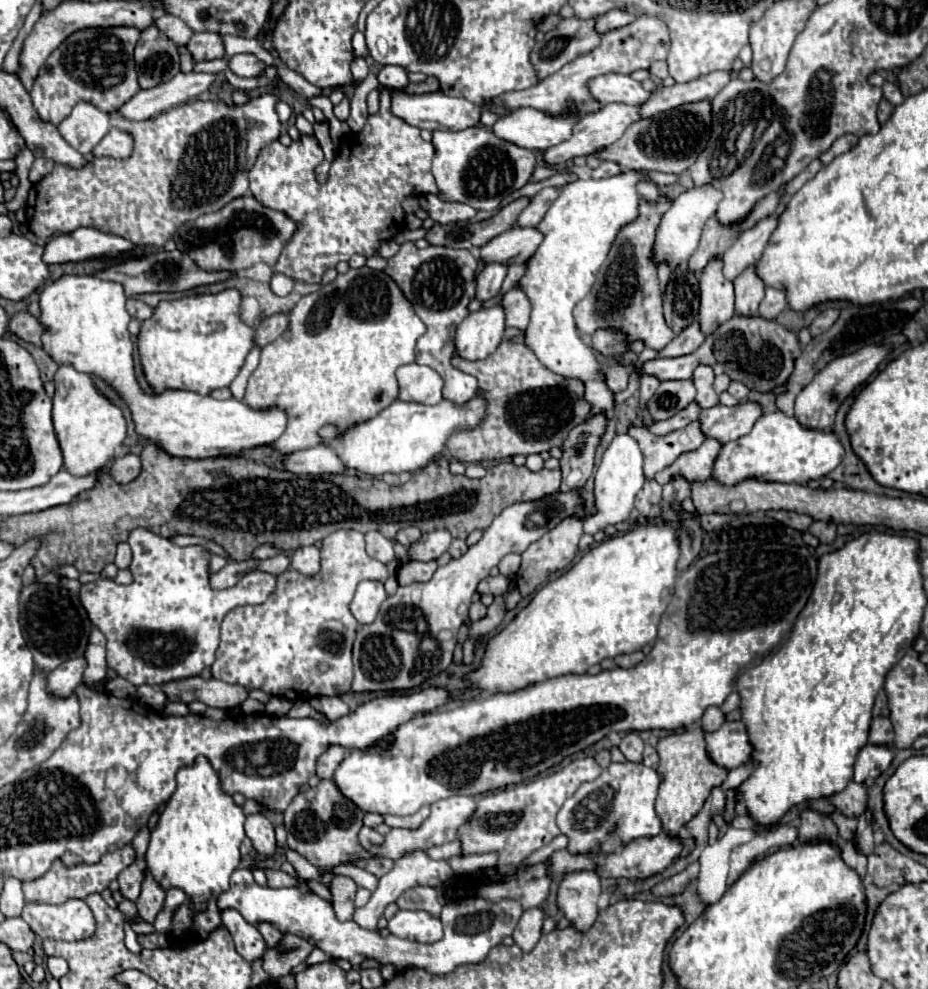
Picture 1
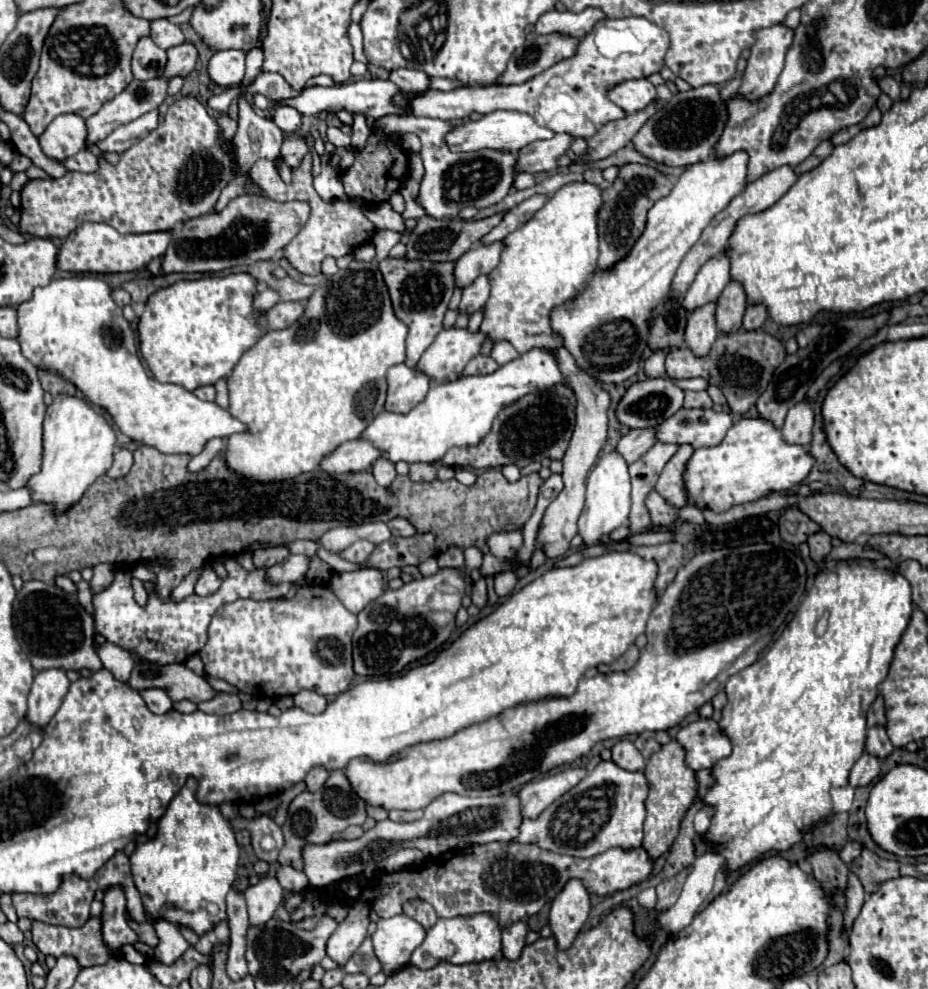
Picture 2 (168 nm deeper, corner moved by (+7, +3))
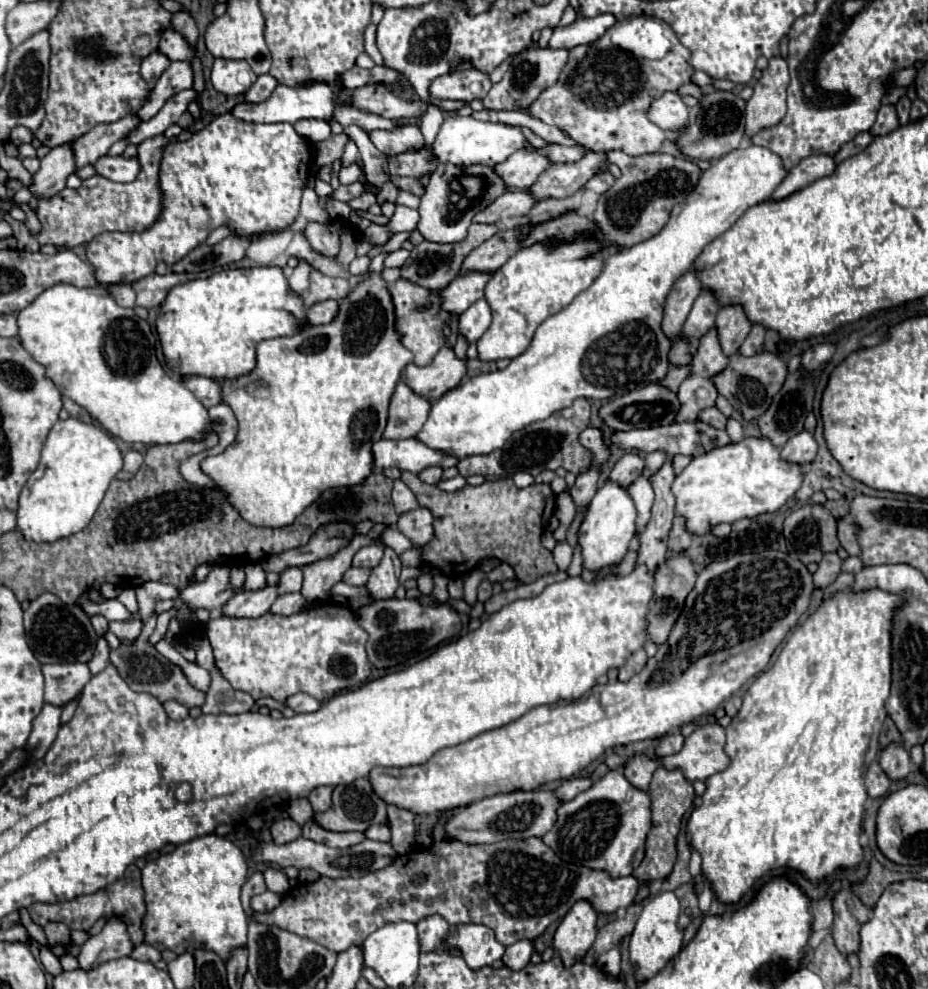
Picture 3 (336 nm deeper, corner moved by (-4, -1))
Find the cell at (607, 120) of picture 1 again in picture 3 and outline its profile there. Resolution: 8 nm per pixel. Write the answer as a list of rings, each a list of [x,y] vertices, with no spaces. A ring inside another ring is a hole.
[[[521,149],[515,151],[507,161],[495,165],[495,171],[507,187],[529,189],[549,165],[551,161],[537,149]]]

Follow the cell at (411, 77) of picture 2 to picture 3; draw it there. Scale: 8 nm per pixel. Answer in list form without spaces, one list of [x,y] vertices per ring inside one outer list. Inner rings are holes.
[[[477,69],[467,71],[451,71],[443,77],[437,77],[429,85],[431,97],[441,99],[461,99],[471,103],[473,99],[483,99],[491,89],[491,81],[485,73]]]

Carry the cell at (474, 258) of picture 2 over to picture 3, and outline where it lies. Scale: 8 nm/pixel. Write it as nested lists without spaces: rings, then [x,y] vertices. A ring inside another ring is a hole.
[[[467,271],[465,275],[455,277],[455,281],[441,291],[441,307],[449,313],[463,313],[471,303],[483,297],[485,285],[491,277],[493,273],[487,271]]]

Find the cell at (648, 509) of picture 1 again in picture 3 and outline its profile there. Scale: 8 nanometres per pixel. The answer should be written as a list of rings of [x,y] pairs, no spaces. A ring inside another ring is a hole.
[[[675,515],[673,527],[671,527],[671,533],[669,533],[669,549],[673,549],[675,553],[681,553],[691,545],[691,533],[689,533],[685,523],[687,523],[685,517]]]

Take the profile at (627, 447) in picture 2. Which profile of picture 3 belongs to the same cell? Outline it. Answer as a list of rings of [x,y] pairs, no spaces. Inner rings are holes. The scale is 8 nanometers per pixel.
[[[625,453],[613,467],[609,479],[617,481],[619,485],[631,485],[631,481],[635,481],[635,477],[639,477],[639,473],[643,473],[643,453]]]

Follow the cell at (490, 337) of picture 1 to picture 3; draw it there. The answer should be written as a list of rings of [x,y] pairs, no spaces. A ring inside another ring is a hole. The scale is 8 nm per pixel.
[[[443,345],[435,355],[433,363],[427,367],[417,367],[409,363],[405,367],[405,381],[415,389],[415,393],[437,401],[447,391],[455,389],[467,375],[467,361],[459,359],[453,347]]]

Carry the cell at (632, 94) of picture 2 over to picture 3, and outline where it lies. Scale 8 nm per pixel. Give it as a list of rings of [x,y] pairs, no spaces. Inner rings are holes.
[[[673,91],[663,93],[663,97],[655,99],[647,109],[647,119],[665,131],[681,131],[687,123],[687,117],[689,107]]]

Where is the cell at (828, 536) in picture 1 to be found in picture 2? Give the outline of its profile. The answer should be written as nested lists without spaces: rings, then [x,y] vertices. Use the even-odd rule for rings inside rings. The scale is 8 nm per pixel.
[[[820,531],[814,533],[812,537],[808,537],[808,547],[810,547],[810,557],[814,563],[822,563],[826,559],[826,555],[830,553],[832,545],[830,545],[830,535]]]

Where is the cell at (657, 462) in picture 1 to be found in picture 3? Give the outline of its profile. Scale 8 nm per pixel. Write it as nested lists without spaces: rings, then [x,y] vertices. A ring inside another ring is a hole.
[[[671,459],[663,463],[663,467],[651,475],[651,487],[655,491],[655,501],[651,509],[651,521],[647,527],[637,533],[641,543],[637,565],[645,563],[653,573],[659,563],[667,559],[667,537],[675,513],[675,495],[671,493],[671,485],[675,481]]]

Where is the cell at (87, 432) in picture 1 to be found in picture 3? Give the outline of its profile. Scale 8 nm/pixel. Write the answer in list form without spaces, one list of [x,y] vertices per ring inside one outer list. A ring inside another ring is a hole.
[[[77,417],[59,419],[45,441],[39,467],[21,491],[17,529],[31,541],[55,541],[85,529],[121,465],[121,451],[107,431]]]

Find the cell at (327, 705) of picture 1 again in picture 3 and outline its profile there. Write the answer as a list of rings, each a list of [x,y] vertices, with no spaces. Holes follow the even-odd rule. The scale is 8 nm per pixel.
[[[297,693],[297,695],[289,697],[285,701],[285,705],[291,707],[291,709],[295,709],[297,713],[313,713],[315,709],[321,707],[321,701],[317,701],[315,697],[311,697],[307,693]]]

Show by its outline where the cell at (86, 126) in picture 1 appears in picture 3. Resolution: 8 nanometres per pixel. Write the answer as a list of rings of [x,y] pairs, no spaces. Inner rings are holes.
[[[73,143],[57,145],[41,159],[41,167],[33,175],[33,185],[29,187],[35,197],[51,197],[65,189],[67,177],[75,173],[75,155],[71,145]]]

